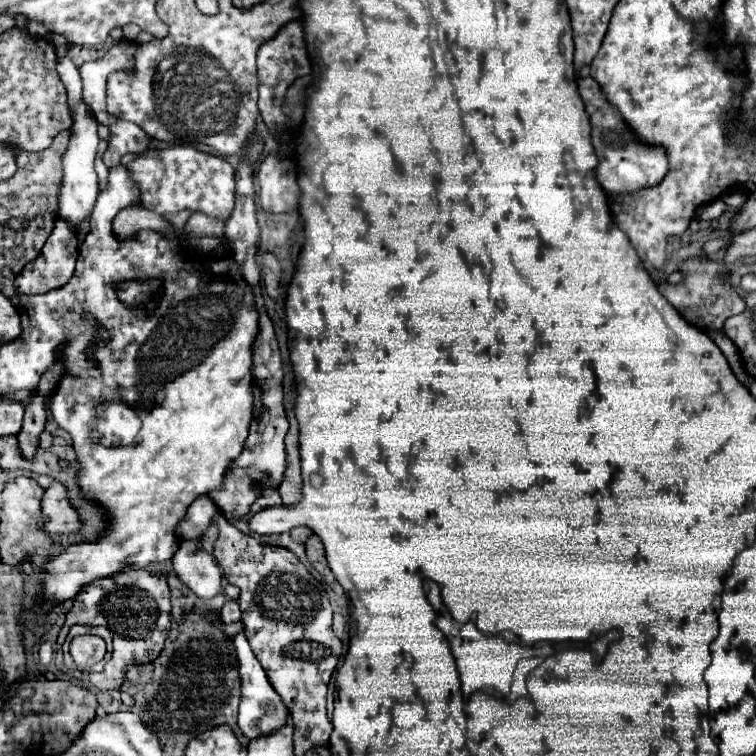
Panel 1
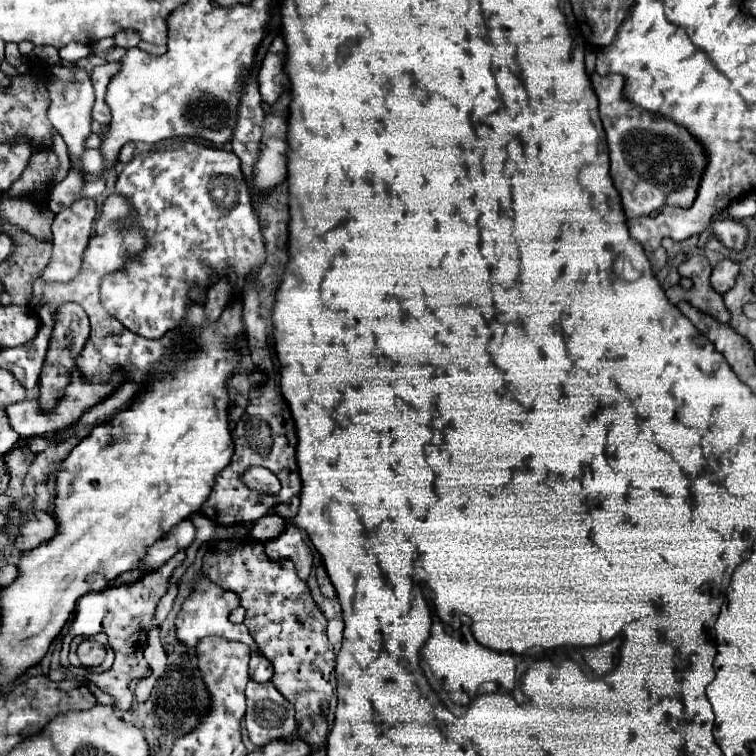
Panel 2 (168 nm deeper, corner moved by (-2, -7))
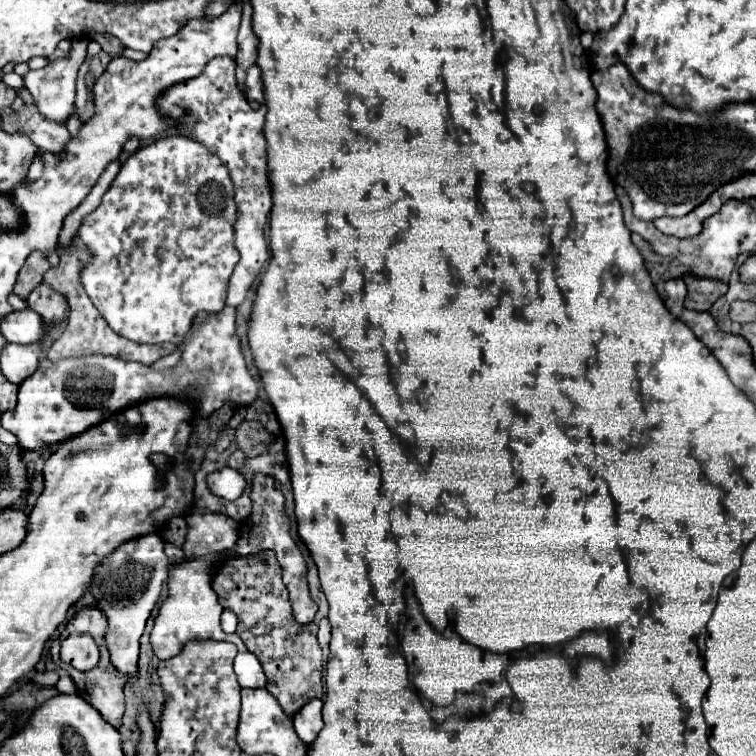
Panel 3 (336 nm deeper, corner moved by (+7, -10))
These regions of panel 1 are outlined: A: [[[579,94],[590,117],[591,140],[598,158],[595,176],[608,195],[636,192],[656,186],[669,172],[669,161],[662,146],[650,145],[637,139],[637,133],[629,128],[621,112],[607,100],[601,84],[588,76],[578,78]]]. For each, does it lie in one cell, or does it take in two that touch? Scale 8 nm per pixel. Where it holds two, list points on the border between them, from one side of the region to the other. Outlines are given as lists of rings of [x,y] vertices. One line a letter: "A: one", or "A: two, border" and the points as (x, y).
A: one

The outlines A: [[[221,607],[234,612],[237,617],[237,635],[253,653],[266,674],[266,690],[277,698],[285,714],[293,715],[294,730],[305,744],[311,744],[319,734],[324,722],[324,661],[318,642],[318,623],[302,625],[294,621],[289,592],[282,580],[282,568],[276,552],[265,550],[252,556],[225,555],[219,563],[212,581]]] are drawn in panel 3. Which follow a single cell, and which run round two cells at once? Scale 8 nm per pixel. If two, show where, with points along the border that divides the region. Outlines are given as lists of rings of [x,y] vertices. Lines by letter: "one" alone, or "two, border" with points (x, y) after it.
A: two, border (321, 699), (314, 698), (307, 701), (293, 715)

